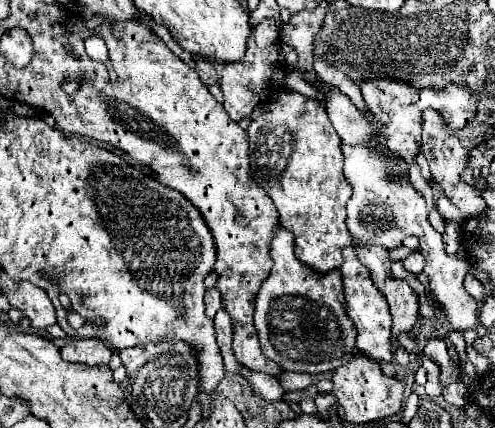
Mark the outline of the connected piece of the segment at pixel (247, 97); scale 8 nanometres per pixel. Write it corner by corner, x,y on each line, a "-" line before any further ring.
267,18
267,20
261,20
249,40
247,40
247,52
241,60
237,60
235,64
227,64
223,70
221,70
221,90
223,90
223,96
225,96
225,110
229,114
231,120
241,120
245,116
251,116
253,108
267,100
267,96
271,94
271,90
281,90
281,84
279,80
283,78
283,72
285,68
281,66
281,56
279,56
279,28
275,24
275,20

